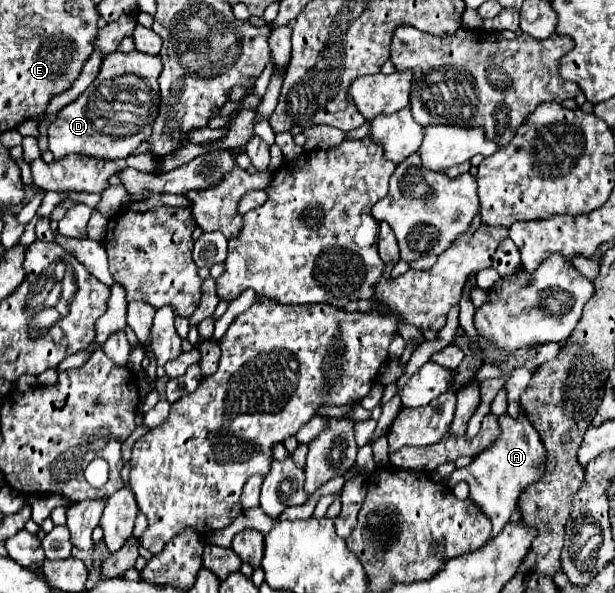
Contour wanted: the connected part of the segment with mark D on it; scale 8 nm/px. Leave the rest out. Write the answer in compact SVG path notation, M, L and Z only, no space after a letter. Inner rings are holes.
M114 52L108 54L102 62L100 74L96 80L80 94L78 100L70 102L58 112L58 118L48 128L48 150L54 154L54 160L60 160L68 154L84 154L84 156L96 156L96 158L128 158L132 150L136 150L148 136L154 124L154 118L158 114L158 74L162 72L160 56L142 54L142 52ZM120 78L142 78L142 86L126 86Z

